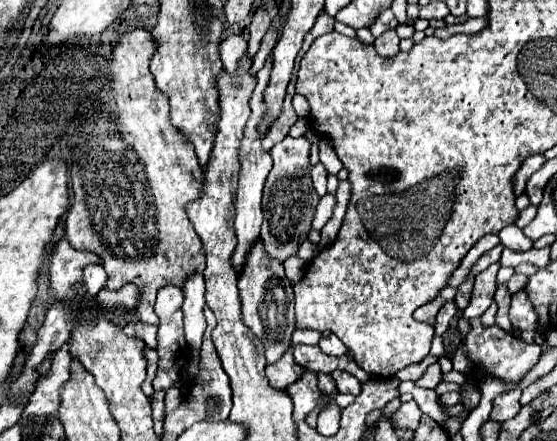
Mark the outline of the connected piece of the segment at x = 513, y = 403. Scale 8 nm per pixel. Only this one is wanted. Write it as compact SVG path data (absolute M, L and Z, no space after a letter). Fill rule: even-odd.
M515 389L515 391L503 393L503 395L499 395L497 399L493 399L491 417L513 417L513 415L521 409L519 397L521 397L521 391Z

